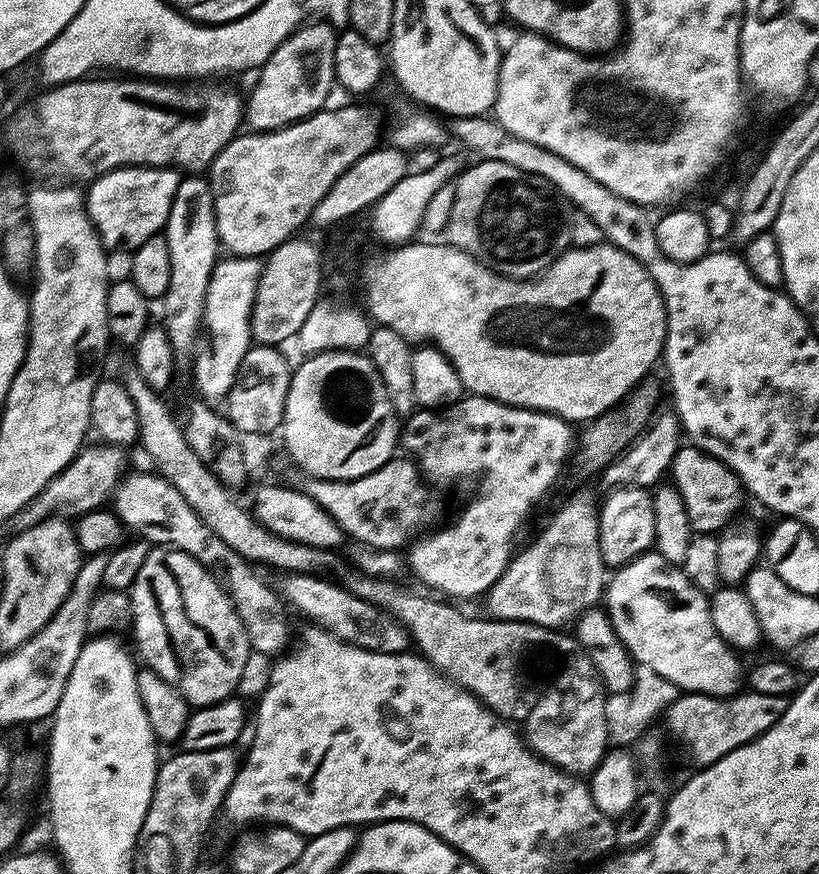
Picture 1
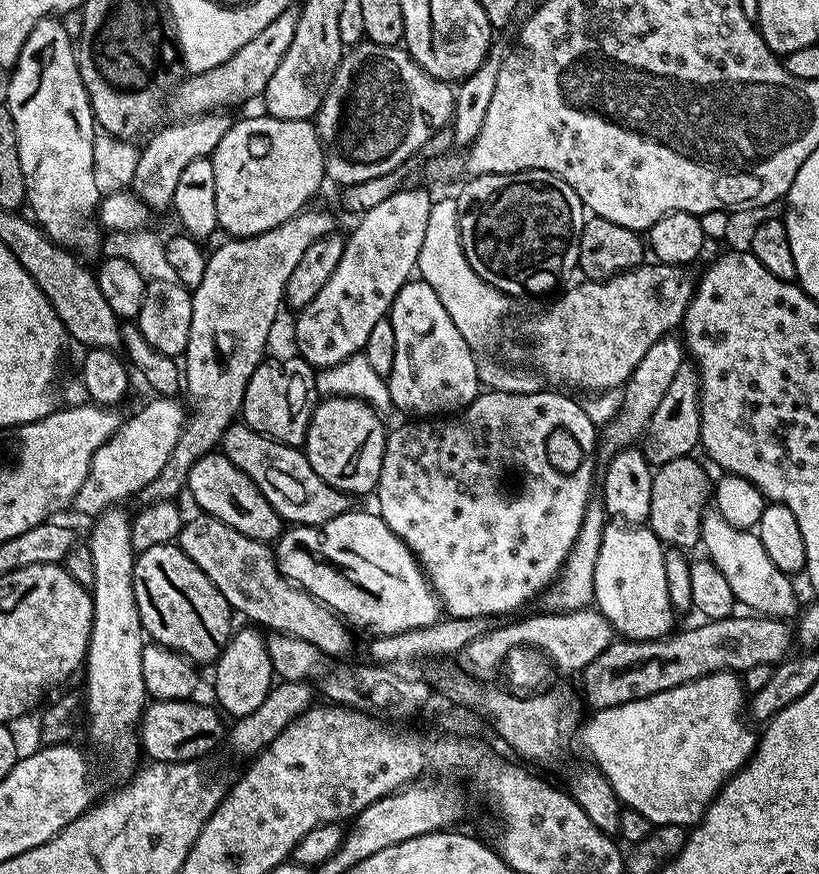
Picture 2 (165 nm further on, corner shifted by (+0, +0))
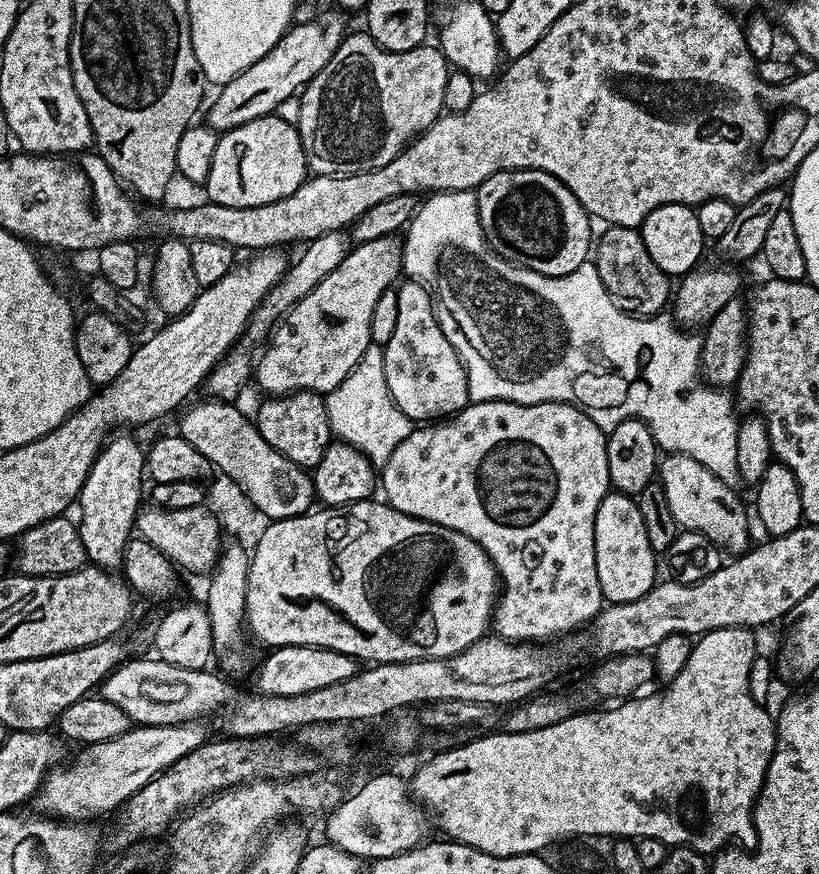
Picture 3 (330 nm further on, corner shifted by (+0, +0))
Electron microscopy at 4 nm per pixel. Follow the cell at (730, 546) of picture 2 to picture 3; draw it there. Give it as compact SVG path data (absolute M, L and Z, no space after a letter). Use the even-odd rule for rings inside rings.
M668 454L658 464L658 484L664 489L664 497L674 514L677 525L685 532L700 532L716 543L717 548L728 554L748 551L748 516L736 497L736 490L722 482L702 462L694 462L689 456ZM665 459L665 460L664 460ZM728 551L728 552L727 552Z

